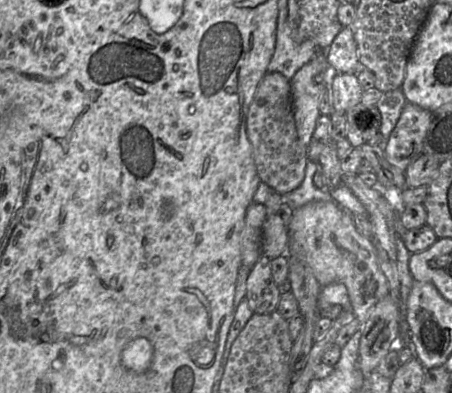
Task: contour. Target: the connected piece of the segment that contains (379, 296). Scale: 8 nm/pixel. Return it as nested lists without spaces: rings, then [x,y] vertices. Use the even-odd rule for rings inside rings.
[[[332,201],[309,202],[293,210],[288,233],[289,252],[307,262],[322,287],[332,283],[344,284],[348,290],[355,318],[359,320],[361,325],[364,325],[375,305],[389,295],[389,284],[380,269],[371,239],[362,236],[357,231],[351,212]]]

